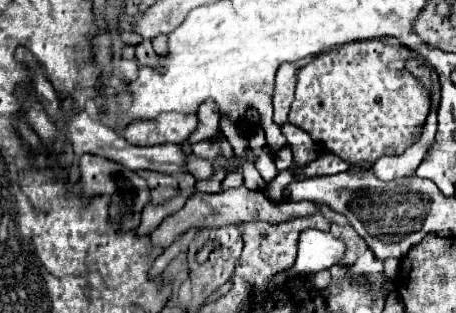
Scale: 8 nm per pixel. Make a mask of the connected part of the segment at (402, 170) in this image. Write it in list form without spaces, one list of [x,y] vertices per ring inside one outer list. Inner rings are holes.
[[[429,64],[431,68],[431,112],[427,116],[425,128],[421,138],[409,148],[405,150],[405,154],[401,156],[383,156],[377,162],[371,164],[371,168],[363,168],[363,166],[351,166],[347,172],[349,174],[359,174],[359,172],[373,172],[377,178],[381,180],[393,180],[395,176],[409,176],[417,170],[417,164],[421,164],[421,158],[425,156],[425,152],[429,150],[429,146],[435,142],[435,132],[437,132],[437,104],[439,104],[439,76],[435,72],[435,68]]]

